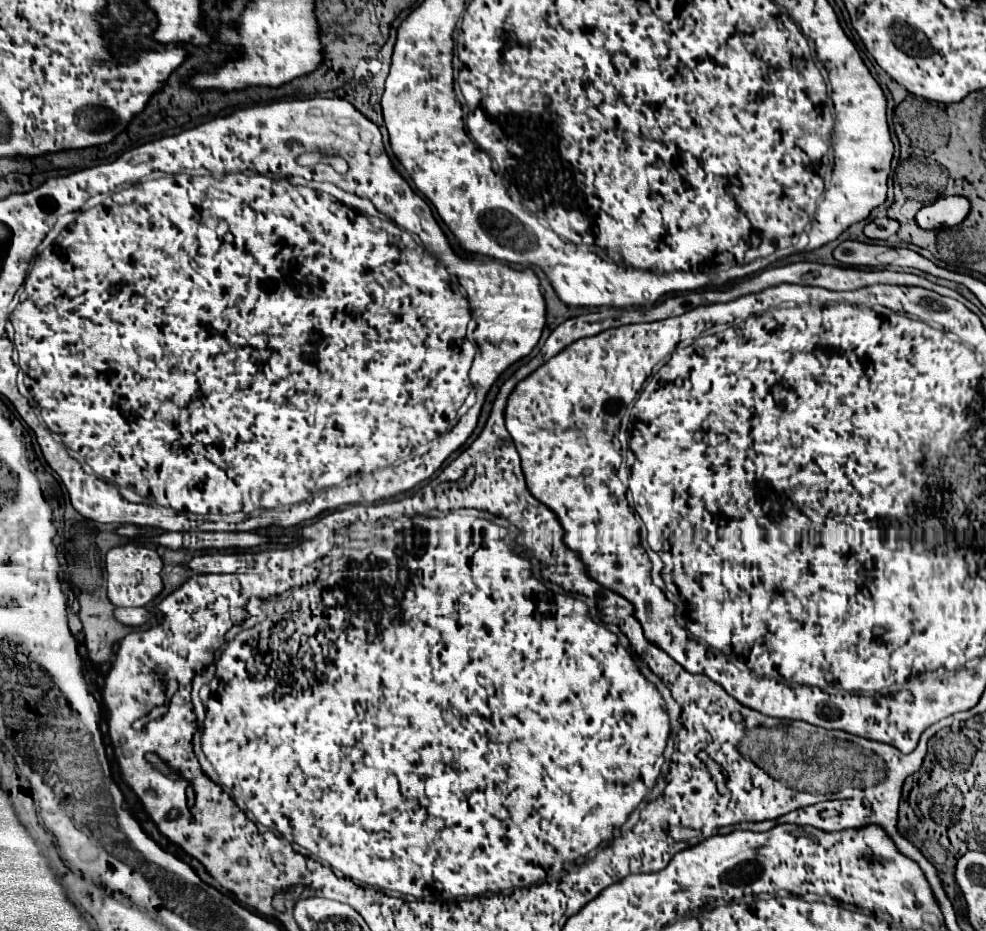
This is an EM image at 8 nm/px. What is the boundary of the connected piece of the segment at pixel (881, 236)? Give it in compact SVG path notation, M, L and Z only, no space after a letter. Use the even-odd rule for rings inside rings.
M886 215L876 217L874 221L870 221L864 227L864 233L866 233L866 237L876 239L876 241L888 241L892 235L898 233L898 221L896 219L890 219Z

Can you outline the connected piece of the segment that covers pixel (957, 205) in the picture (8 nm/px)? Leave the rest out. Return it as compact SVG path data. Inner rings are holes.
M962 195L942 197L932 205L924 205L918 215L916 223L922 229L938 229L938 227L954 227L960 225L970 211L970 201Z

